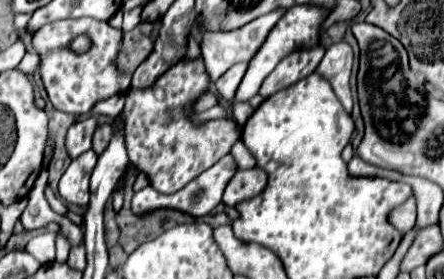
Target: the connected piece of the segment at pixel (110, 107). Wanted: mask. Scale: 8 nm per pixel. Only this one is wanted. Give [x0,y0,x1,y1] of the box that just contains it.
[76,94,125,121]

